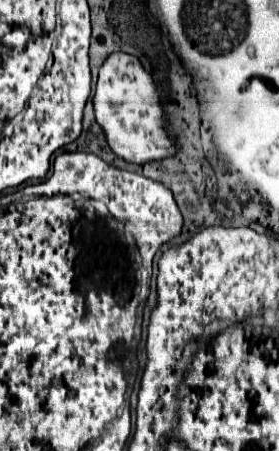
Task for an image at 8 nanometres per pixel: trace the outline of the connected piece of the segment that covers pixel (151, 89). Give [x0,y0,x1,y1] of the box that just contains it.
[93,55,175,165]

